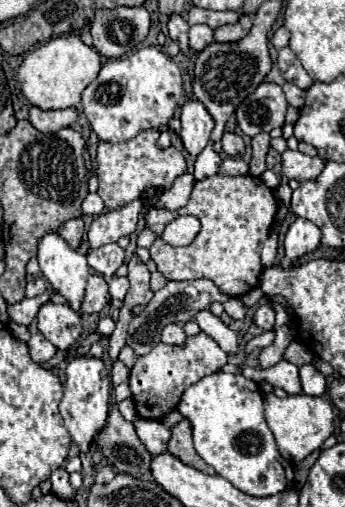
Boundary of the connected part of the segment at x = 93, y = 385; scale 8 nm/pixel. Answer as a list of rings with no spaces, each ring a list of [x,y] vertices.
[[[94,357],[74,359],[66,367],[66,383],[64,383],[64,397],[60,401],[60,415],[64,419],[64,425],[72,441],[78,445],[82,453],[90,451],[90,447],[96,441],[96,435],[104,429],[108,417],[108,401],[110,401],[110,377],[102,359]]]

